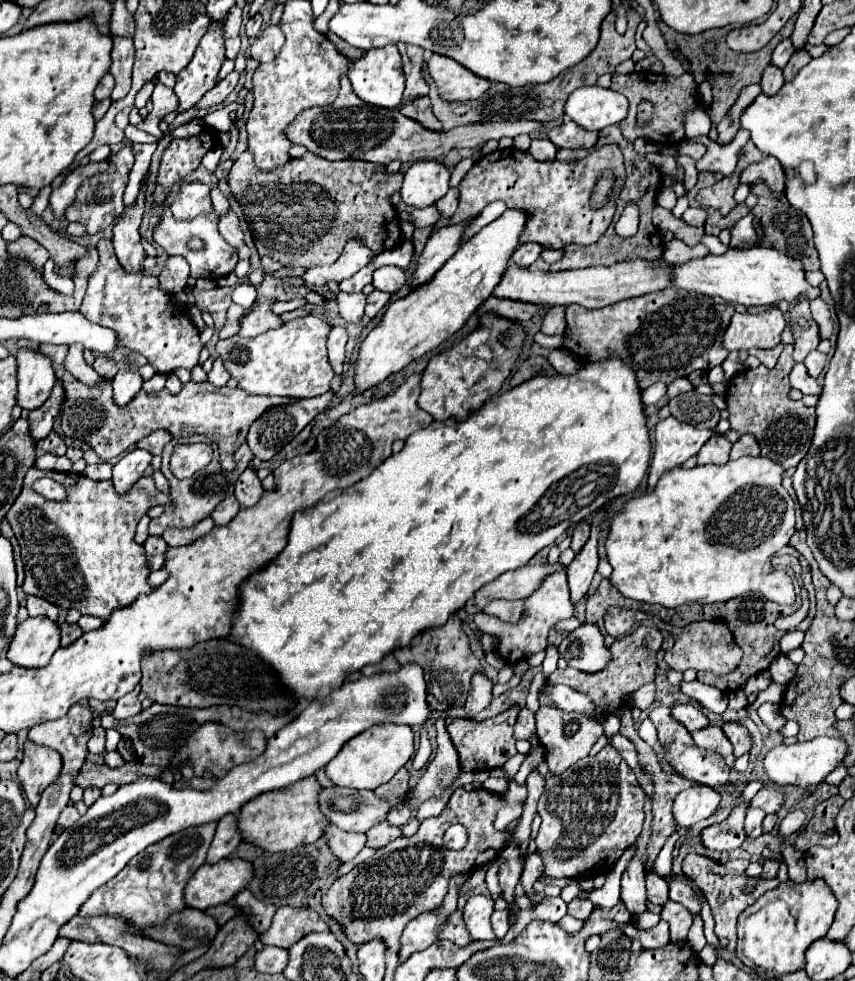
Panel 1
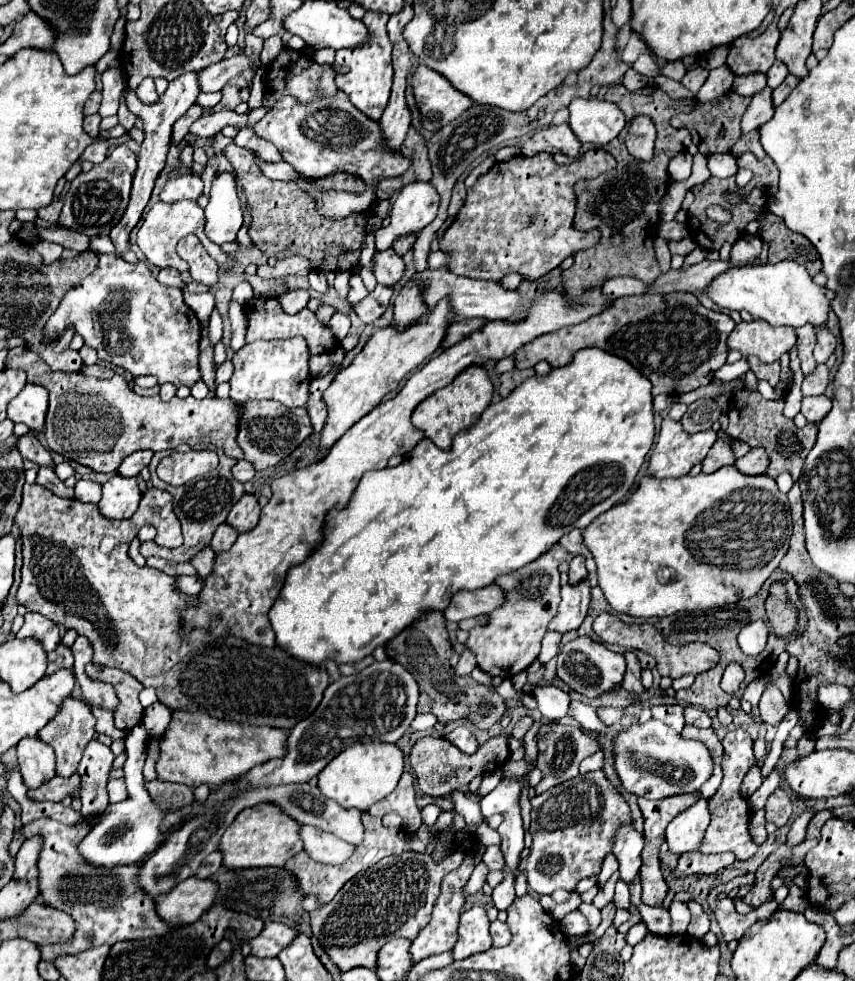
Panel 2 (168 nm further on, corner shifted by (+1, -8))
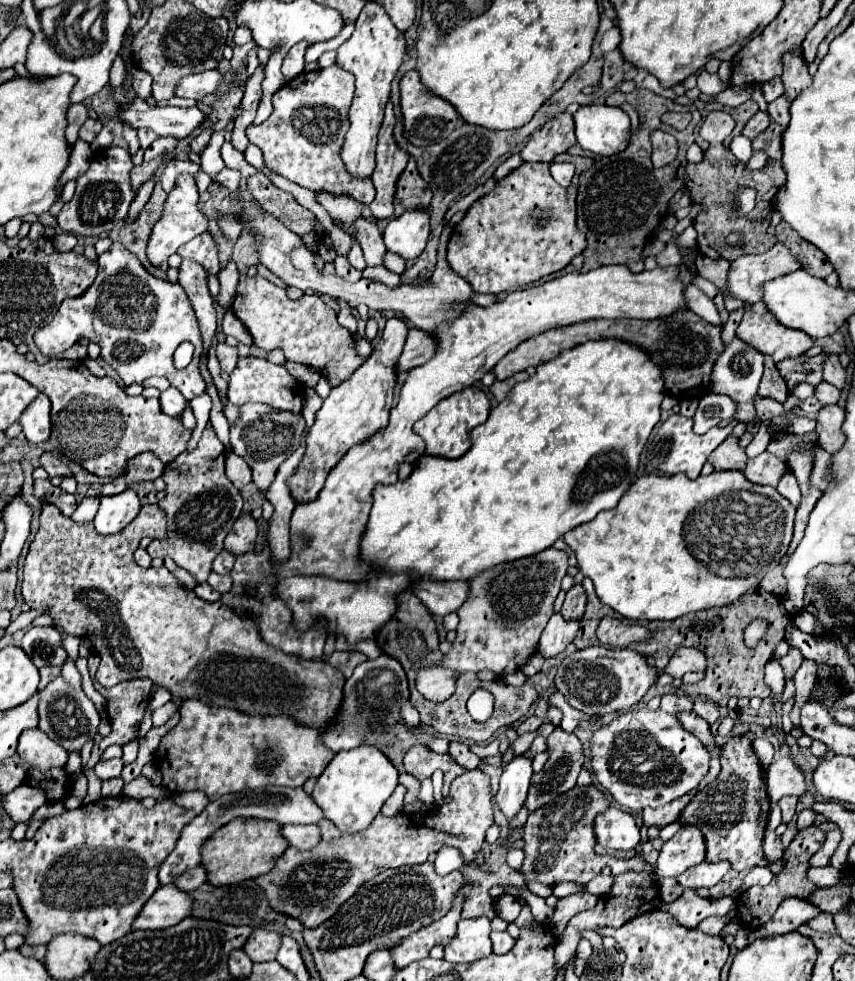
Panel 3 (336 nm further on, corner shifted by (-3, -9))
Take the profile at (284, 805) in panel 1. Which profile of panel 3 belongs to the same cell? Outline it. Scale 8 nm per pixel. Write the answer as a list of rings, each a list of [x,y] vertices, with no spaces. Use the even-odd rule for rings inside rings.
[[[234,818],[226,826],[222,826],[202,848],[202,864],[208,870],[208,882],[214,886],[236,884],[248,878],[258,878],[268,874],[272,866],[276,866],[276,858],[284,854],[290,846],[286,838],[280,834],[282,826],[272,820],[260,818]]]

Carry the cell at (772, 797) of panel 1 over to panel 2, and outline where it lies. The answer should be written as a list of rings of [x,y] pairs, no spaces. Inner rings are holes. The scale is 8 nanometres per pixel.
[[[776,789],[766,803],[766,821],[782,827],[792,815],[792,801],[784,789]]]

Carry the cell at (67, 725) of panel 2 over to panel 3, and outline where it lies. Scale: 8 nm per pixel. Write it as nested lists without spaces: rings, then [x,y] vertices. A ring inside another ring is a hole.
[[[66,660],[62,666],[62,674],[52,680],[44,690],[40,690],[40,730],[48,734],[50,740],[58,742],[64,746],[68,752],[80,752],[82,746],[98,734],[98,724],[100,724],[100,714],[96,712],[94,704],[90,698],[80,688],[80,672],[76,670],[72,660]]]

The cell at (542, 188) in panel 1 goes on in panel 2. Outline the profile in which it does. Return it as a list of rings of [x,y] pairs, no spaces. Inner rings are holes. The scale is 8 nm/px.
[[[592,149],[570,165],[558,165],[550,153],[538,153],[534,157],[518,155],[506,163],[496,163],[486,175],[478,179],[472,189],[468,189],[464,207],[440,239],[440,251],[450,255],[448,269],[460,277],[482,281],[500,281],[508,273],[518,273],[522,279],[534,281],[556,269],[566,257],[582,249],[590,249],[600,239],[600,233],[596,233],[596,229],[580,233],[572,227],[576,209],[574,183],[580,179],[598,177],[612,167],[616,167],[614,157],[604,149]]]

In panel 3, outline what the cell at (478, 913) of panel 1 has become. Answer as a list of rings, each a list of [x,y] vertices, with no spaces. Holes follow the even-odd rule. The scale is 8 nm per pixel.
[[[486,916],[460,920],[458,932],[444,948],[444,960],[448,962],[474,962],[492,954],[490,920]]]

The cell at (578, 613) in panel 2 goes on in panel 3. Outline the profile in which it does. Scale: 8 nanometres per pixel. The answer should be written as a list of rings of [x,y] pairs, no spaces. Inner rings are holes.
[[[556,612],[544,628],[538,652],[546,658],[558,656],[574,640],[578,630],[580,630],[580,622],[564,622],[564,616]]]

